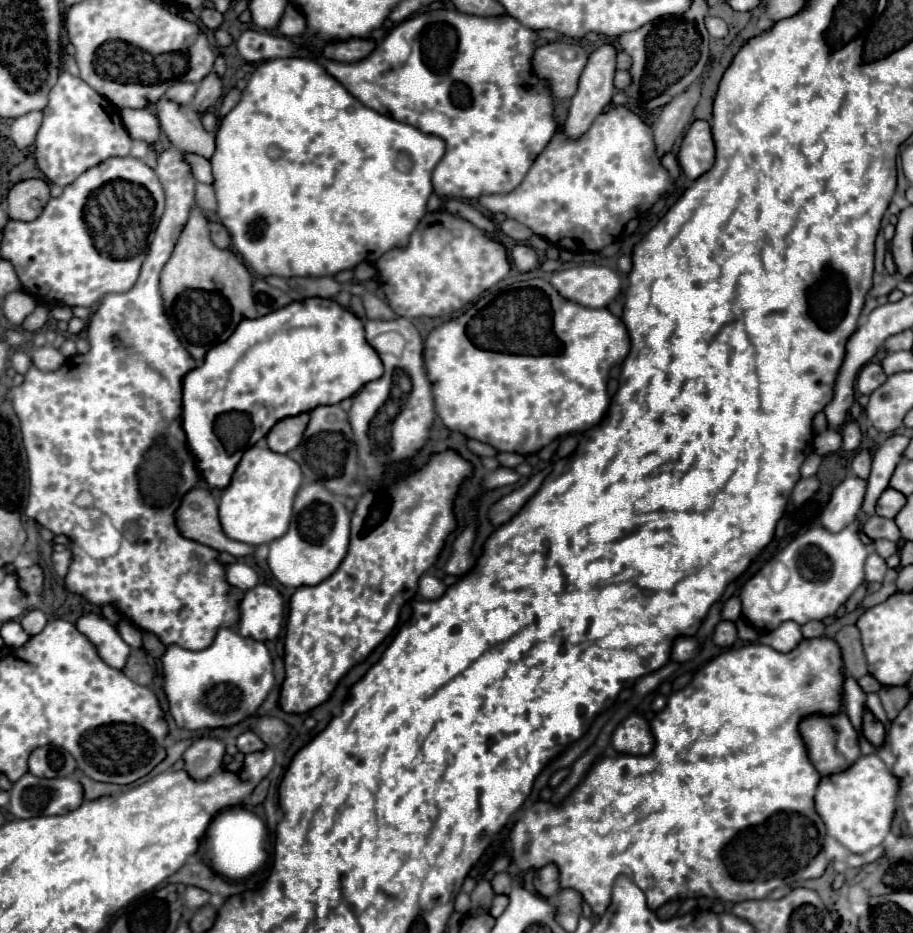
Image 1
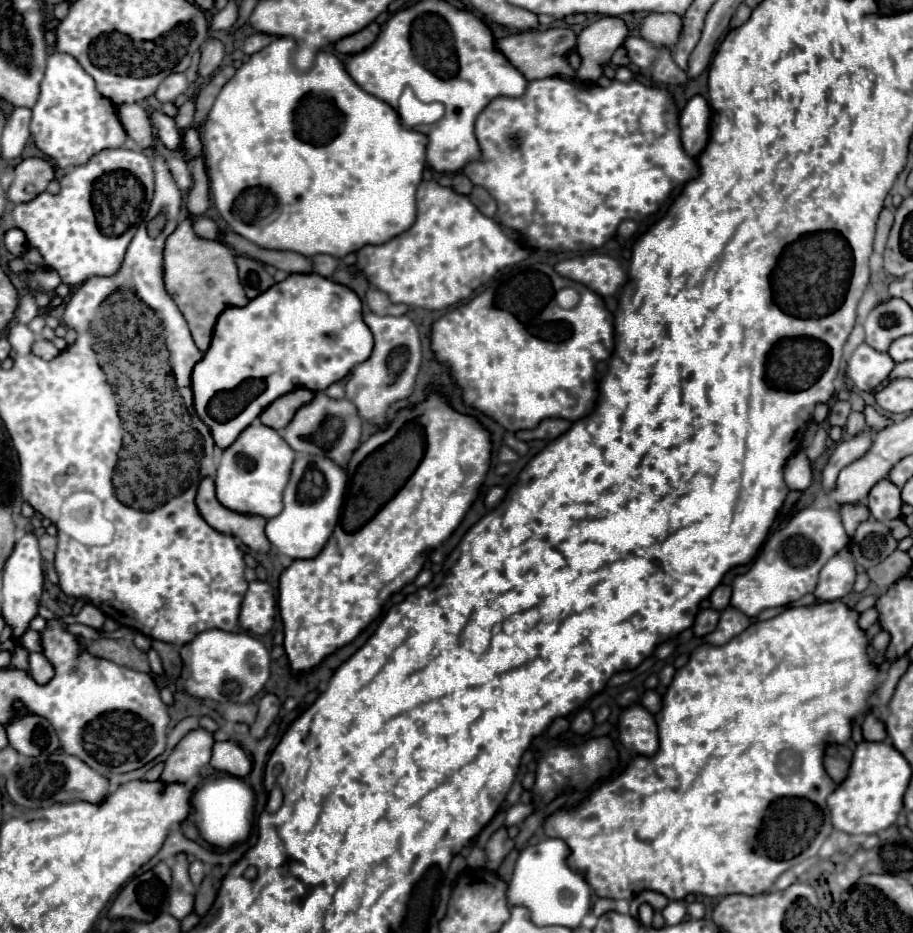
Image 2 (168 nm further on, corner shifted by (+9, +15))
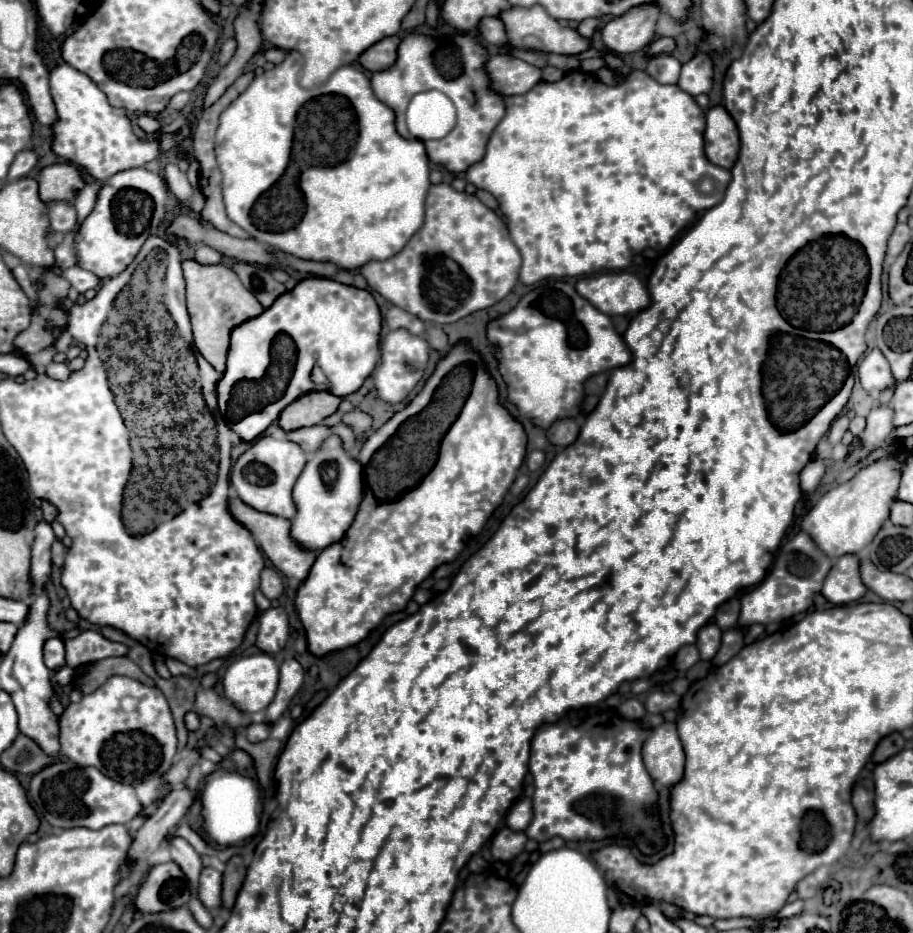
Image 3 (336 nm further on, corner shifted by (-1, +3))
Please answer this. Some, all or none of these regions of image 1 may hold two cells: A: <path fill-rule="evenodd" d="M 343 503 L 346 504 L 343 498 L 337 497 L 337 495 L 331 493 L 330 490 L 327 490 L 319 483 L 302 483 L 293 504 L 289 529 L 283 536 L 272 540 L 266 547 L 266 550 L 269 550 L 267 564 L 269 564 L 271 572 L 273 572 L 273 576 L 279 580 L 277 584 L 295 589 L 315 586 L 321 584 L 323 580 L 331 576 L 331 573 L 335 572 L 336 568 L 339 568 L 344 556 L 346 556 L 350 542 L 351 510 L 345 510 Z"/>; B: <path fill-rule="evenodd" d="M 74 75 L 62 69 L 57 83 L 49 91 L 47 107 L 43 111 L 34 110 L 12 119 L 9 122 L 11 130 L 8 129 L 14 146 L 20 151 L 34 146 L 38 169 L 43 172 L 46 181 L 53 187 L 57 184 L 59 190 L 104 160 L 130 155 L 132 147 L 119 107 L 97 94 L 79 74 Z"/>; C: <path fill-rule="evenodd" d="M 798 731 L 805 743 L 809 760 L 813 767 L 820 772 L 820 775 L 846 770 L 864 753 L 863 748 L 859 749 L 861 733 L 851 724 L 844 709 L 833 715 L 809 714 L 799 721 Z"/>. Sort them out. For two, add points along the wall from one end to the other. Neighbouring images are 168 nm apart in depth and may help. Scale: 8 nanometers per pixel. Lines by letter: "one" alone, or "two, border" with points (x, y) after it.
A: one
B: two, border (42, 111), (41, 123), (34, 137), (33, 145)
C: one

